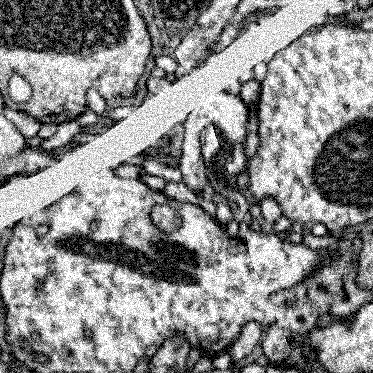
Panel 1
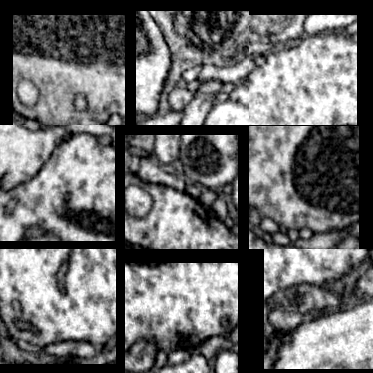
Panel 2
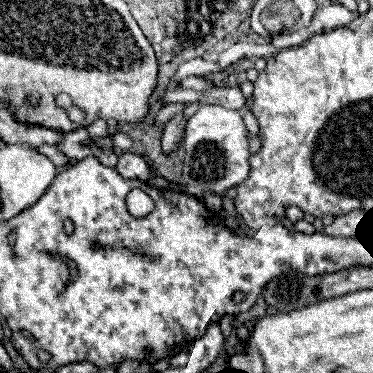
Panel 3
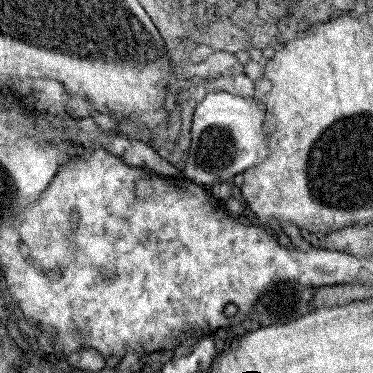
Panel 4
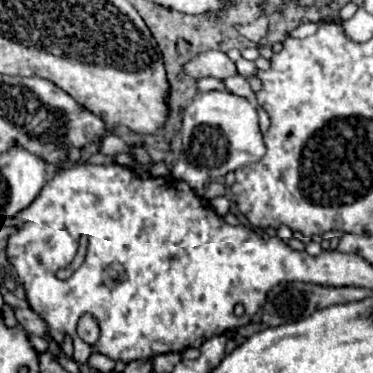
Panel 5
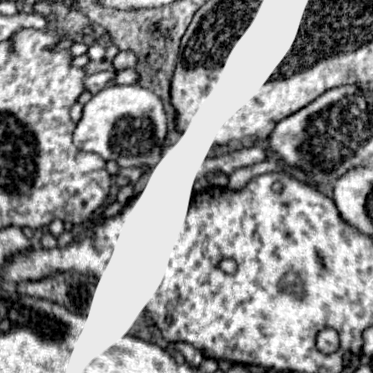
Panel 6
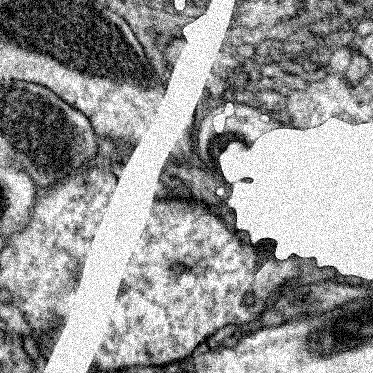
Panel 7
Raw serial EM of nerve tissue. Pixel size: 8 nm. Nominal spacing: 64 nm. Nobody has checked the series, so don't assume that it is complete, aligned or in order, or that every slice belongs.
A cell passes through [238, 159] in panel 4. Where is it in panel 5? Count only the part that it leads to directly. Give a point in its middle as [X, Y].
[220, 131]

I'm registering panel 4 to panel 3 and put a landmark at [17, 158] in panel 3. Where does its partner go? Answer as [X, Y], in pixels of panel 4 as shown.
[23, 145]

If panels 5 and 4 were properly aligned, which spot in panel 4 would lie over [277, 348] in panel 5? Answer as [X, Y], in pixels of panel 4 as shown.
[267, 347]

